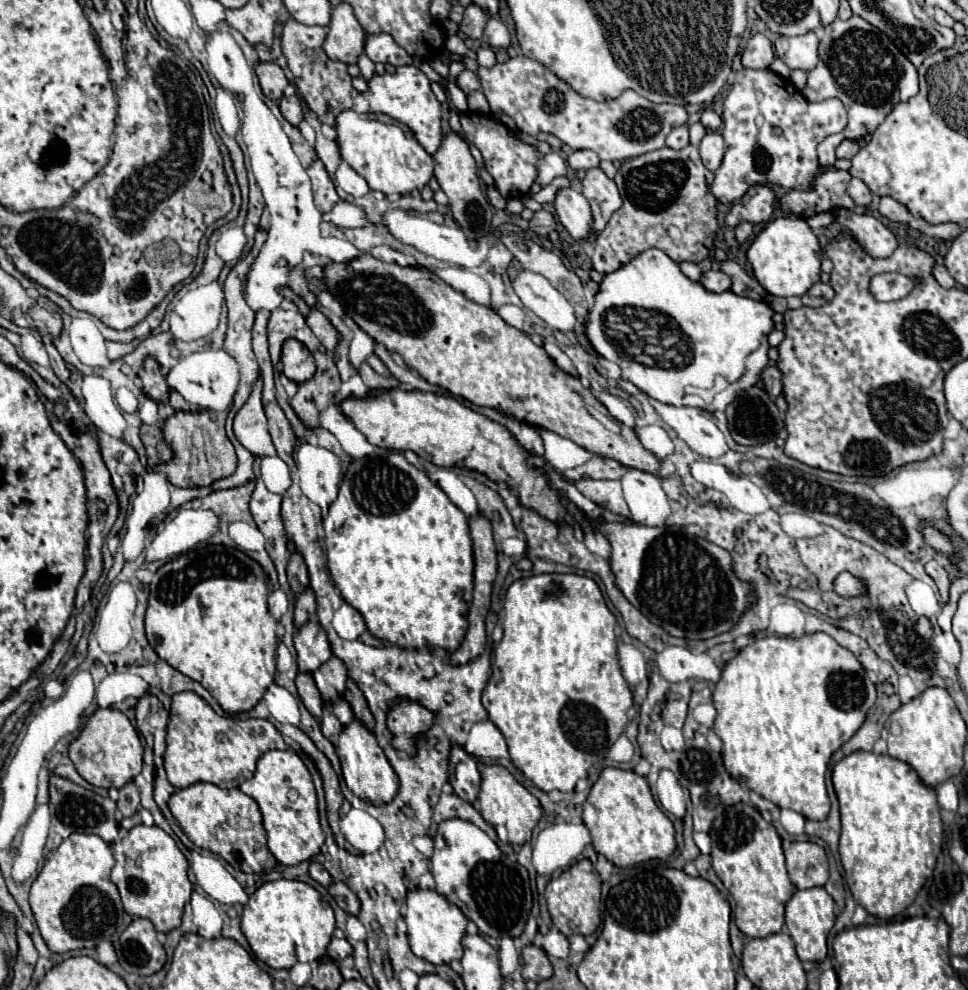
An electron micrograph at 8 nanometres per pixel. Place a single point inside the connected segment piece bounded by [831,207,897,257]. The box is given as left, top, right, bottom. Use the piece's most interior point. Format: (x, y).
(870, 232)

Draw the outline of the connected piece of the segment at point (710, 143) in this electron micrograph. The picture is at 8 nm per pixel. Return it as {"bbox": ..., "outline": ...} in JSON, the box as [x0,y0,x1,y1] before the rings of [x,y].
{"bbox":[699,131,725,171],"outline":[[[709,131],[701,145],[699,145],[699,151],[701,151],[701,159],[703,159],[703,165],[709,169],[709,171],[717,171],[719,165],[721,165],[721,159],[723,159],[723,153],[725,153],[725,141],[723,141],[723,135],[719,131]]]}

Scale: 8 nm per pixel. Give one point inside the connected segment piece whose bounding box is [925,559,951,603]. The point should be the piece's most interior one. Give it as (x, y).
(934, 570)

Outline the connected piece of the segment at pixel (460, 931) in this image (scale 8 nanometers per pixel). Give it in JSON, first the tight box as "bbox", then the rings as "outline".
{"bbox":[405,889,467,965],"outline":[[[431,889],[409,891],[407,901],[405,901],[405,921],[407,921],[407,937],[409,937],[411,951],[417,957],[433,965],[449,965],[451,961],[463,957],[461,941],[465,935],[467,919],[453,903],[449,903],[437,891],[431,891]]]}

